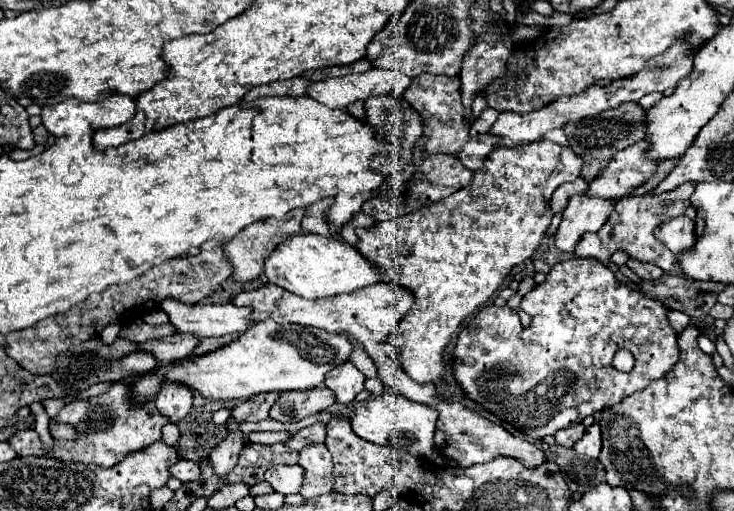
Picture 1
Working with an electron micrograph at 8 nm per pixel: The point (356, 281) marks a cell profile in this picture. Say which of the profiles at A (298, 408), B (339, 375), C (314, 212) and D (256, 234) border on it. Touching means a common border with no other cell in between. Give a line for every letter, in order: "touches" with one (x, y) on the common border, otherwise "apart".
A: apart
B: apart
C: touches (316, 233)
D: touches (275, 247)

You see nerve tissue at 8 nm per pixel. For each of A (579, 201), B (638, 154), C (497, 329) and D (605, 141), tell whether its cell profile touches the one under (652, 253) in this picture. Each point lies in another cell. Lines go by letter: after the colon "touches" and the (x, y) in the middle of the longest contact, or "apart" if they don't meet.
A: touches (596, 230)
B: touches (625, 195)
C: touches (590, 255)
D: apart

